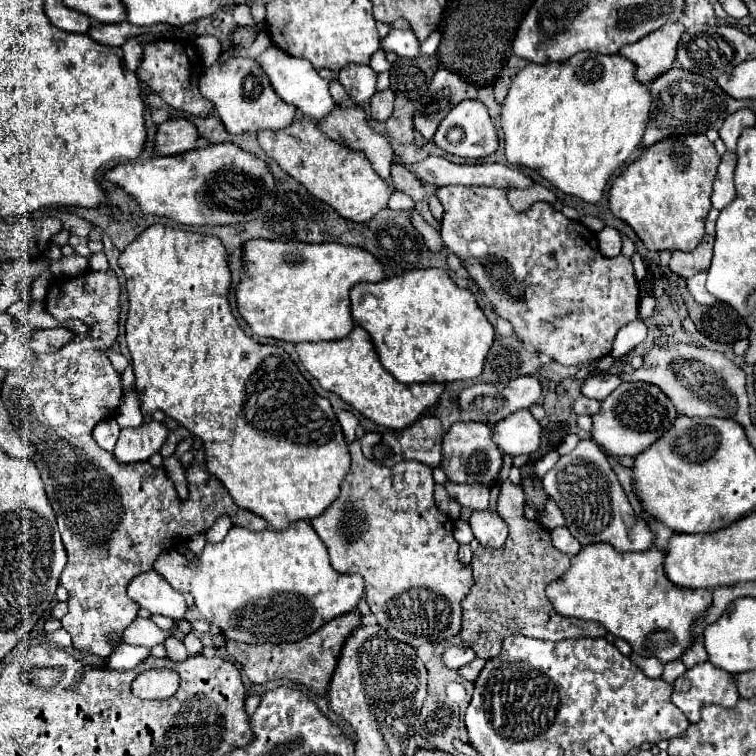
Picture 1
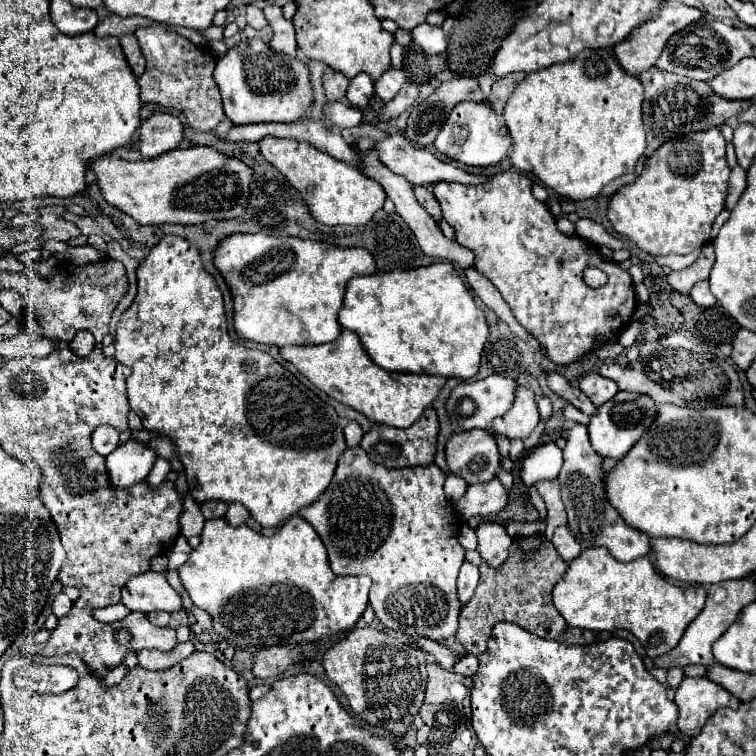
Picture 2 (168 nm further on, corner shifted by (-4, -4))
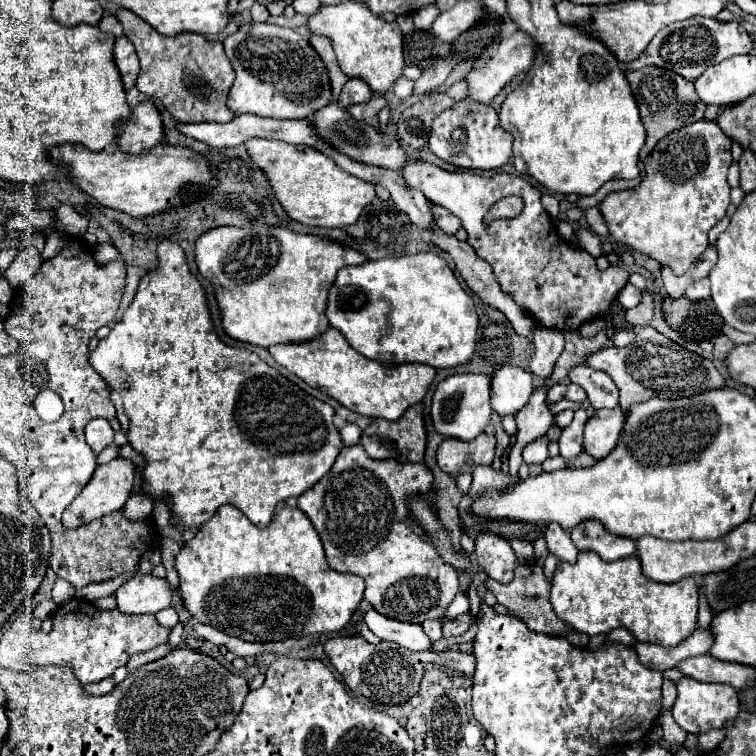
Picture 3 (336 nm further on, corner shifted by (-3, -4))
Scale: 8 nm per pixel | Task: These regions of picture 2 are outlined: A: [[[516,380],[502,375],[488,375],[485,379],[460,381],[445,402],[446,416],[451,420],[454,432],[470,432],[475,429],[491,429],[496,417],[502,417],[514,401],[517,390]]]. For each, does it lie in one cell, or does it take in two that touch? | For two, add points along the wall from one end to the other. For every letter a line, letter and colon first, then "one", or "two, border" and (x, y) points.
A: one

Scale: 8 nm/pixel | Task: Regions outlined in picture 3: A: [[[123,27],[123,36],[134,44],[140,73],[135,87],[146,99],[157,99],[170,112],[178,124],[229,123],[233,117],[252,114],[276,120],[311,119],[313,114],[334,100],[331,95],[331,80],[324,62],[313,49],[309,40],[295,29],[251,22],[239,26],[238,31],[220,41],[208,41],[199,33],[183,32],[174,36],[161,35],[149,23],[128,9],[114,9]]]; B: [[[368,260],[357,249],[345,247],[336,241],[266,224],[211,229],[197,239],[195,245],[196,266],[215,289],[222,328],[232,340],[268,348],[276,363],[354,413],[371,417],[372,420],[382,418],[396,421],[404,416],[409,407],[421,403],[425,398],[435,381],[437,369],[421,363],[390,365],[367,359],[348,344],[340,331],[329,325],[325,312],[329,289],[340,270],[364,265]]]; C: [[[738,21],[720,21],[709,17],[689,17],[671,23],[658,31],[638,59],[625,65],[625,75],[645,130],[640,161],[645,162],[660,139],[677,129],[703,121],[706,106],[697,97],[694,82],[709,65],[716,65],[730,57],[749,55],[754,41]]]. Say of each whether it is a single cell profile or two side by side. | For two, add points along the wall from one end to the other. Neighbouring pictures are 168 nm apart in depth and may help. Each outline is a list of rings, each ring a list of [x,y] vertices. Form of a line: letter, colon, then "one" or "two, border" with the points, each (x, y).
A: two, border (222, 41), (224, 54), (233, 68), (234, 74), (228, 89), (225, 105), (235, 115)
B: two, border (330, 326), (310, 340), (277, 343), (272, 344), (268, 348)
C: two, border (625, 69), (637, 69), (649, 65), (659, 66), (677, 72), (692, 81)

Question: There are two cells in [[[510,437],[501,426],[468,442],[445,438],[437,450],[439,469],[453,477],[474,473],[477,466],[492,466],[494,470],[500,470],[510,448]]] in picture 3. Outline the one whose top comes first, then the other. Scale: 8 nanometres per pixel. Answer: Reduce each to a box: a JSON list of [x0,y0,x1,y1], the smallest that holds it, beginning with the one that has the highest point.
[[492,426,510,470],[437,431,495,477]]

